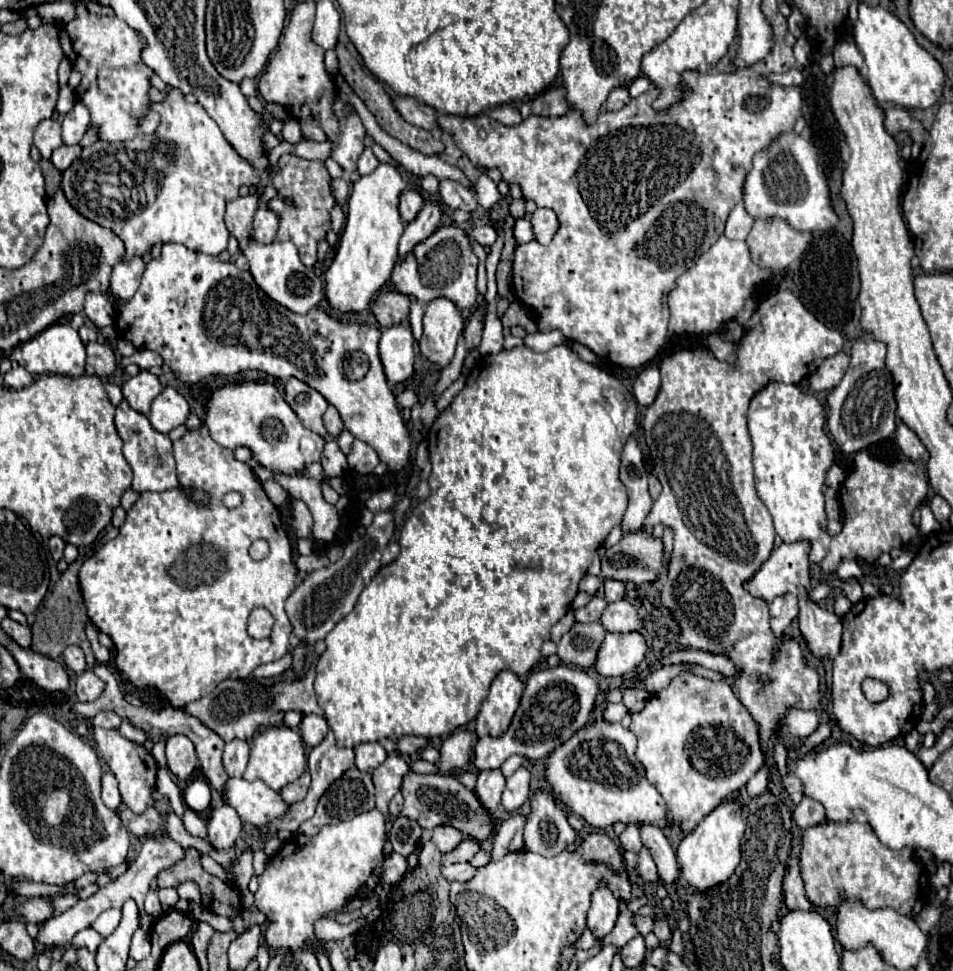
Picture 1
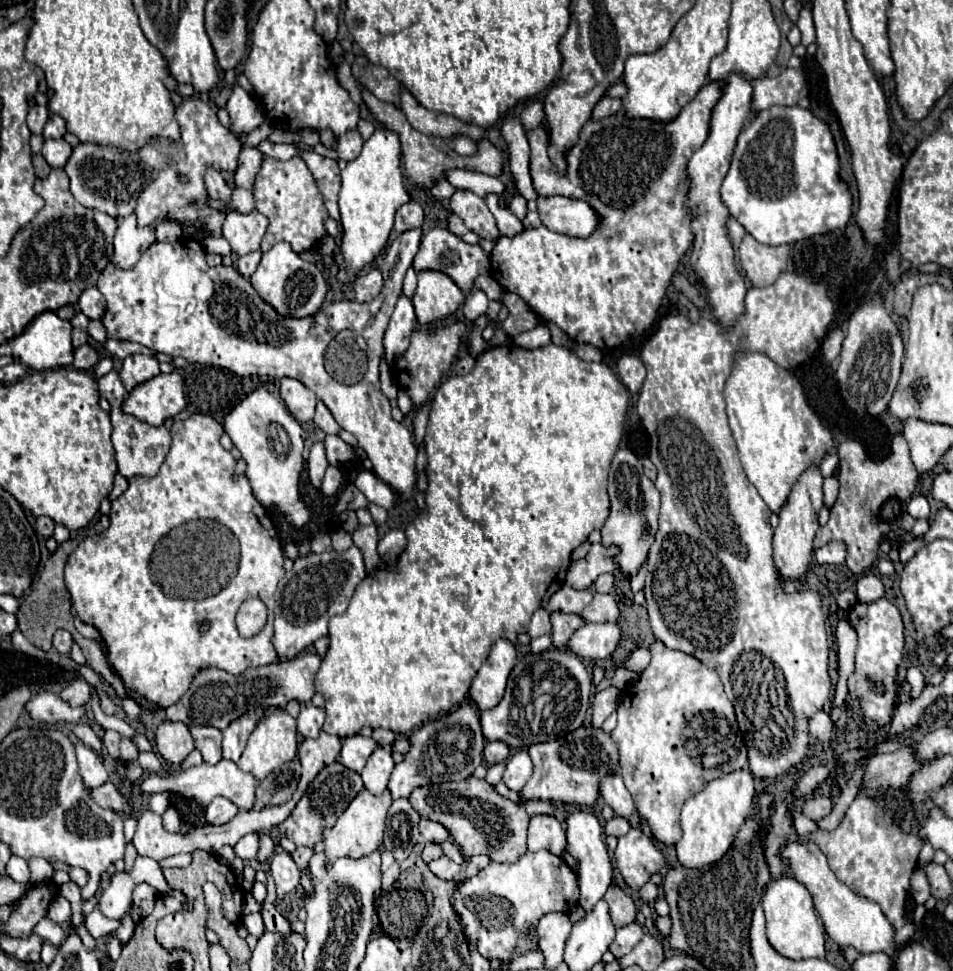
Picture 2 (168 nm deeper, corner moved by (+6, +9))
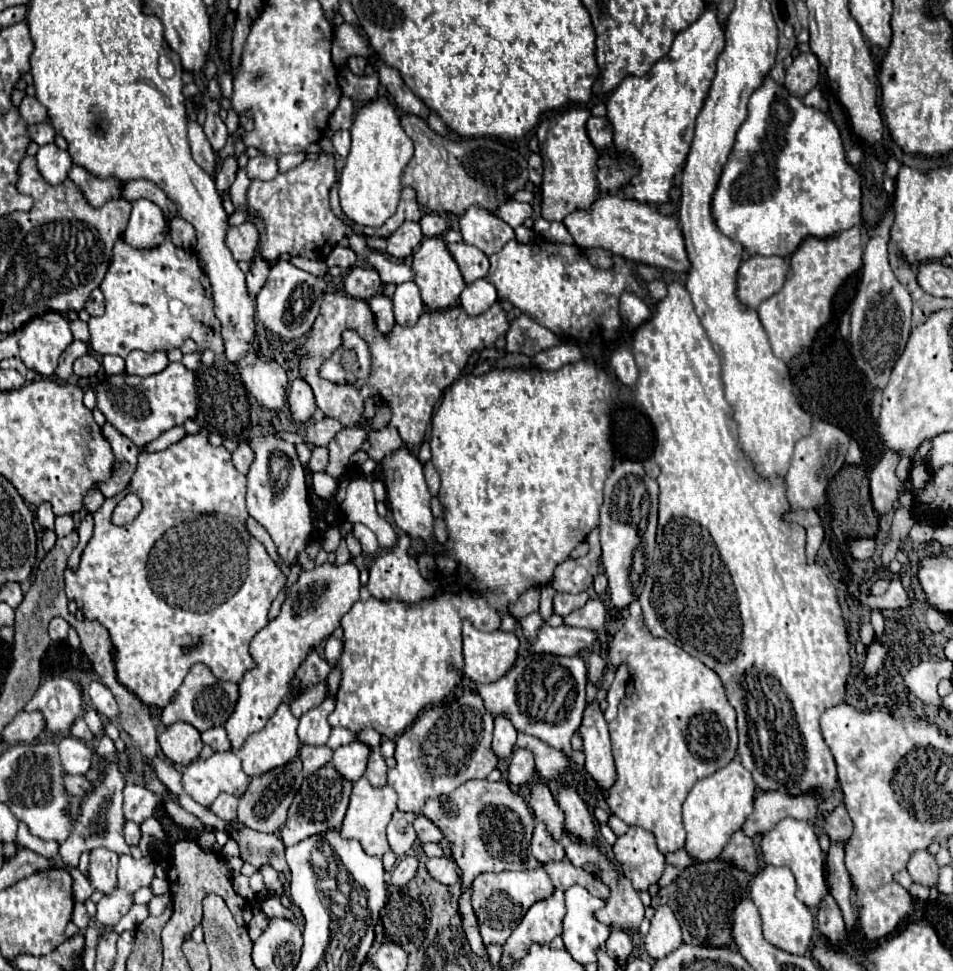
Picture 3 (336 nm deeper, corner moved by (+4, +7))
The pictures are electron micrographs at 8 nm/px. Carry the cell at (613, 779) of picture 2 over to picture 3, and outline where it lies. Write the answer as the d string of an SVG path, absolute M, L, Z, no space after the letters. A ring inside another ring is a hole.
M598 689L596 701L586 707L584 721L580 725L580 735L584 741L584 755L586 755L586 773L592 775L596 785L606 793L616 783L616 769L614 757L610 751L610 735L608 723L604 721L602 711L598 709L598 701L607 697L607 691Z

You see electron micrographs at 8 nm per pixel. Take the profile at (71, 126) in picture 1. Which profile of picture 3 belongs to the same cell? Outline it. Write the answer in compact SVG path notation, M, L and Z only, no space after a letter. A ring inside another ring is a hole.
M48 121L46 123L38 123L38 125L30 125L28 133L30 133L30 139L36 141L38 145L54 143L54 137L56 137L56 131Z

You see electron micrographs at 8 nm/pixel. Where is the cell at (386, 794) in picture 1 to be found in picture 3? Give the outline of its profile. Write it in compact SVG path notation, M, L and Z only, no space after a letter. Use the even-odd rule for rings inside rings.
M372 751L364 777L370 781L372 787L384 787L386 785L386 773L388 773L388 767L386 767L386 761L384 761L382 753Z

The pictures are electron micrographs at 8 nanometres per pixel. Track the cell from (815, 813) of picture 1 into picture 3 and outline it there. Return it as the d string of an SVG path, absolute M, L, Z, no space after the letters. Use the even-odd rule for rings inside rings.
M840 803L838 807L834 807L834 811L830 811L826 817L824 817L824 831L828 833L830 841L840 841L840 843L846 843L846 839L850 837L852 833L852 821L846 813L846 807L844 803Z

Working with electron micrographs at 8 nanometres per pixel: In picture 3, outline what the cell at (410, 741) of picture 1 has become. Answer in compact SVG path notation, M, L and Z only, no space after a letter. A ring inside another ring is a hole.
M370 729L370 731L360 731L360 733L358 733L358 741L366 743L368 747L380 747L382 735L380 735L378 731L374 731L374 729Z

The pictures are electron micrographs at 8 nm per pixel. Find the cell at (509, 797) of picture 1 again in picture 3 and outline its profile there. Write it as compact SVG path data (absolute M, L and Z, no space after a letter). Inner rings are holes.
M516 749L508 767L508 783L512 787L524 787L534 779L534 757L526 749Z

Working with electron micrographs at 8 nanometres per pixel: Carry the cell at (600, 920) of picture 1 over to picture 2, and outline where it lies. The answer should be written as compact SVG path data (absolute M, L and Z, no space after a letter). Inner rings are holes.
M572 809L566 815L566 851L578 861L578 883L580 883L580 899L578 905L586 911L590 911L606 893L610 881L612 881L612 863L606 851L606 843L602 837L602 827L596 819L596 815L588 809Z

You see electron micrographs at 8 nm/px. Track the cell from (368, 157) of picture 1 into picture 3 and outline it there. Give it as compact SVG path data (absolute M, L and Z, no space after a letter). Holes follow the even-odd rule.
M338 131L338 133L334 133L332 143L334 143L334 149L340 153L340 157L346 159L348 153L350 153L350 143L352 143L350 131Z

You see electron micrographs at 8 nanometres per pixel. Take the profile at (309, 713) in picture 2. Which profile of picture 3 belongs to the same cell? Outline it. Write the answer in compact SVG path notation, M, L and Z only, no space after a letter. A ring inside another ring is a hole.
M328 697L324 699L324 703L304 713L298 725L300 741L306 745L324 745L330 737L330 725L326 719L332 711L334 711L334 697Z

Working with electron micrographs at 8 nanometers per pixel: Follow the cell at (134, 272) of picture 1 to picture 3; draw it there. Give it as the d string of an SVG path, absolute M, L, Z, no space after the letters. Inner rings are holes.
M148 199L132 203L132 213L122 239L134 249L152 249L166 239L166 221L158 205Z

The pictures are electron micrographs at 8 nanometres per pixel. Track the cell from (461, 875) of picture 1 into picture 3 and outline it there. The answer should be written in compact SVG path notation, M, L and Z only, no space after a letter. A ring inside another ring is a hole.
M432 857L426 861L426 869L442 885L454 885L458 881L458 865L452 857Z

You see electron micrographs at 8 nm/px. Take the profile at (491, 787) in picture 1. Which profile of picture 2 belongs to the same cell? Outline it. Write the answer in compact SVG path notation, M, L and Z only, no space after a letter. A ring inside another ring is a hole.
M490 741L484 749L484 759L486 759L486 765L494 765L494 763L502 763L504 759L508 759L510 755L510 747L504 745L504 741Z

